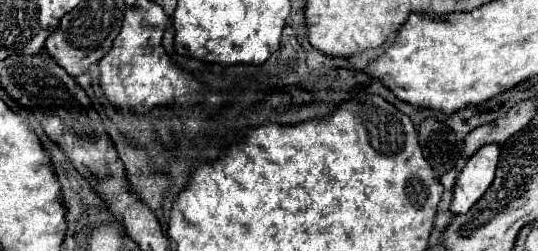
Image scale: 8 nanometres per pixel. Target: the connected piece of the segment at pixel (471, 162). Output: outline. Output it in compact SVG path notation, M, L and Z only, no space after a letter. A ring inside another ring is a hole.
M488 143L466 159L466 165L454 185L454 199L450 207L452 215L466 213L486 193L486 189L494 181L498 155L498 145Z

